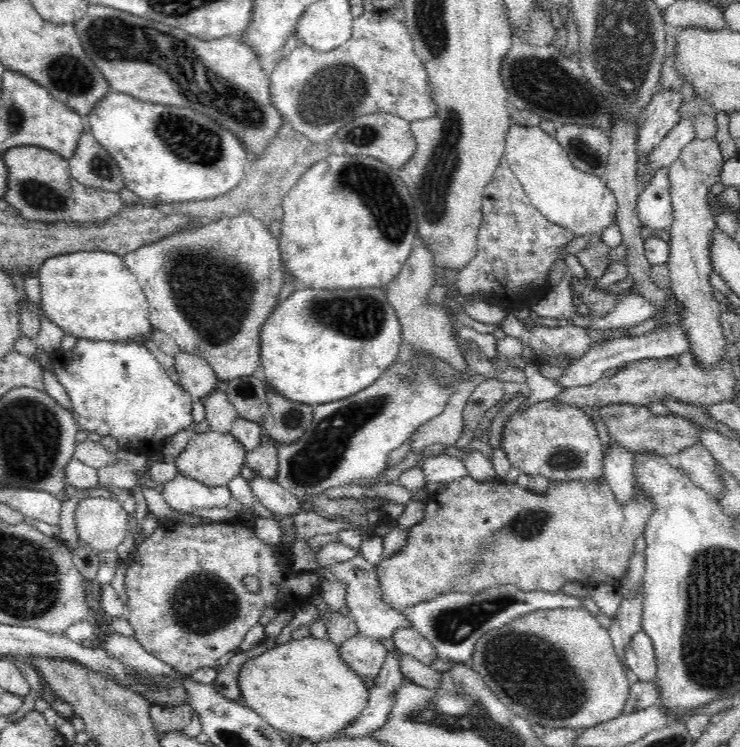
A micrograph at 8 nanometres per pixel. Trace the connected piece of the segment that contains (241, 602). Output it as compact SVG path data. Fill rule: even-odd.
M217 521L214 523L203 523L198 527L192 527L190 524L174 523L174 522L161 522L160 526L150 532L150 535L145 537L144 542L136 547L128 558L129 566L125 572L125 589L128 595L128 602L125 605L125 613L128 614L127 620L132 625L132 629L135 630L134 638L137 642L145 648L145 650L153 655L155 658L166 662L169 666L172 666L178 673L184 675L190 675L202 668L217 668L227 657L239 651L239 646L242 644L248 631L256 624L259 623L262 616L262 610L269 606L274 608L278 606L276 601L279 599L281 602L297 602L299 604L306 604L306 602L317 593L320 581L314 571L308 572L296 572L292 568L292 559L283 562L282 557L278 554L279 546L270 546L262 543L260 539L256 537L253 526L246 525L238 522ZM244 576L256 576L259 580L258 592L250 592L244 585L242 578Z

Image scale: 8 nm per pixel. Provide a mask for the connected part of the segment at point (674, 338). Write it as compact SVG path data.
M673 324L669 325L666 330L654 329L642 336L614 337L601 343L598 342L590 347L583 357L565 368L564 374L557 379L557 382L566 389L576 386L590 386L594 382L598 382L600 378L606 377L606 370L624 368L626 364L632 364L636 360L672 357L685 353L689 349L688 337L689 334L685 334L685 330L679 324Z

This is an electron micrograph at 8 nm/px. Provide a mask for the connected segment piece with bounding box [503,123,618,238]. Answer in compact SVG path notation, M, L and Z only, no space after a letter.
M512 123L506 132L503 159L522 184L532 206L550 223L572 231L576 238L602 232L617 224L618 199L604 178L577 170L555 137L544 133L539 126Z

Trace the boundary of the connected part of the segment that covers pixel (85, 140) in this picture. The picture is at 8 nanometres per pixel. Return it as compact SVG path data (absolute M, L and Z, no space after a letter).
M88 126L78 142L77 152L68 161L71 176L76 181L85 187L112 193L127 188L118 164L94 138Z

